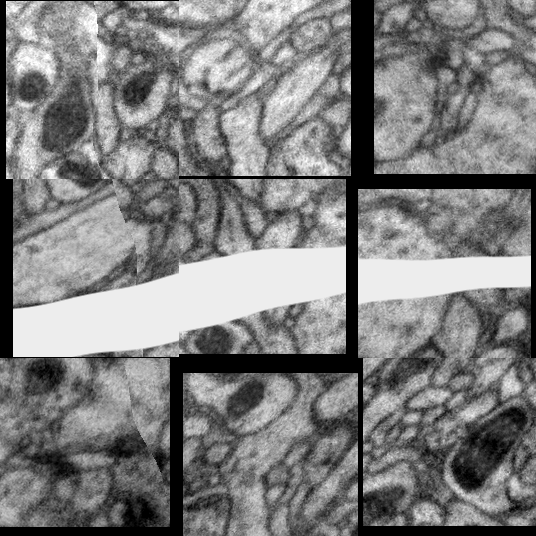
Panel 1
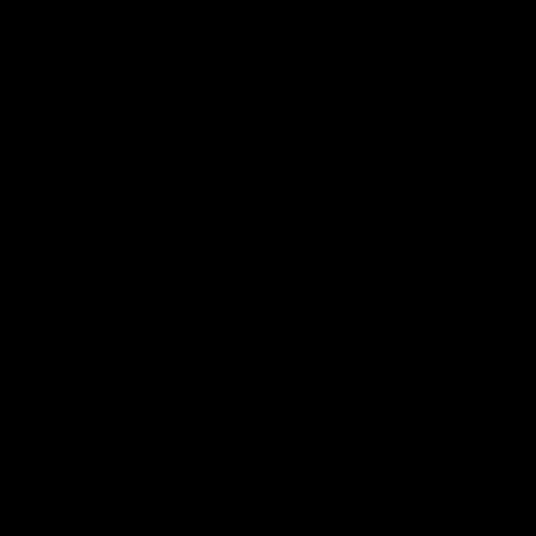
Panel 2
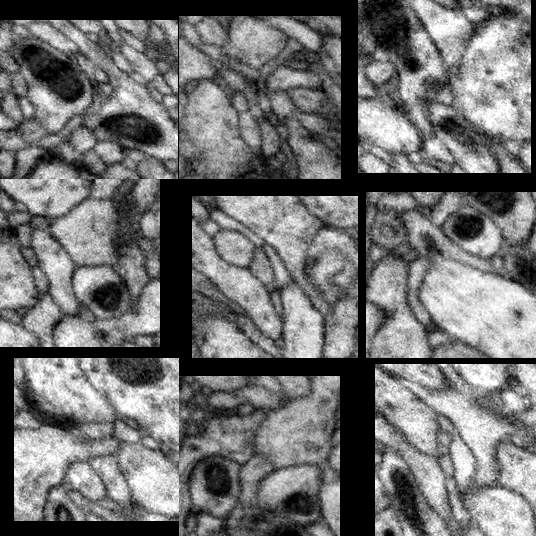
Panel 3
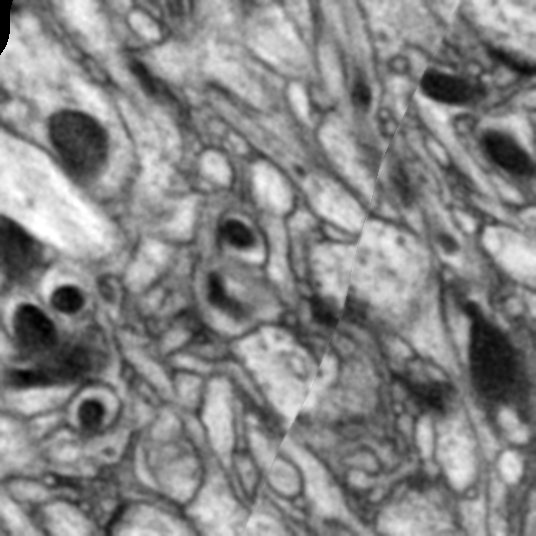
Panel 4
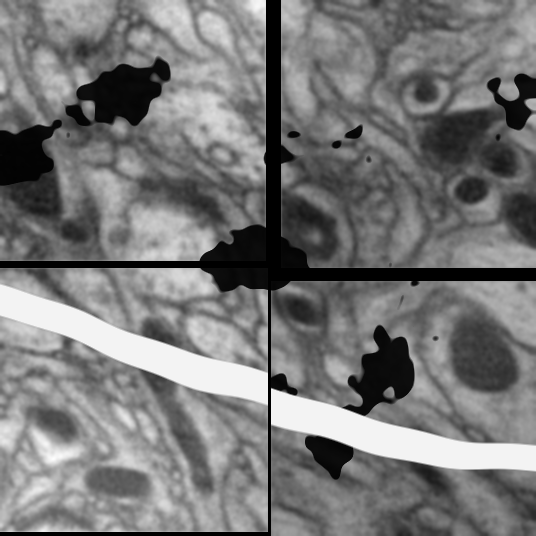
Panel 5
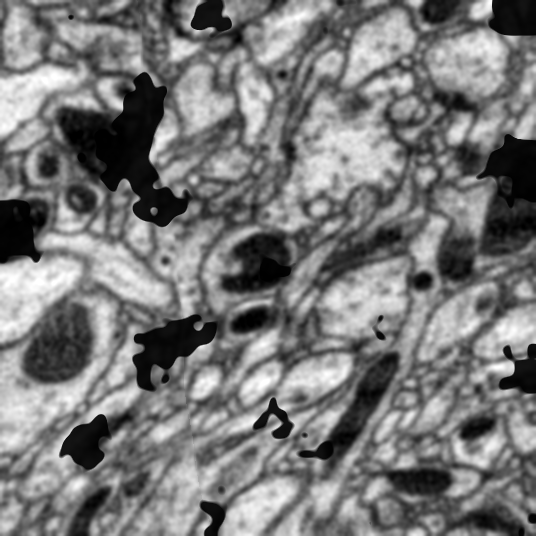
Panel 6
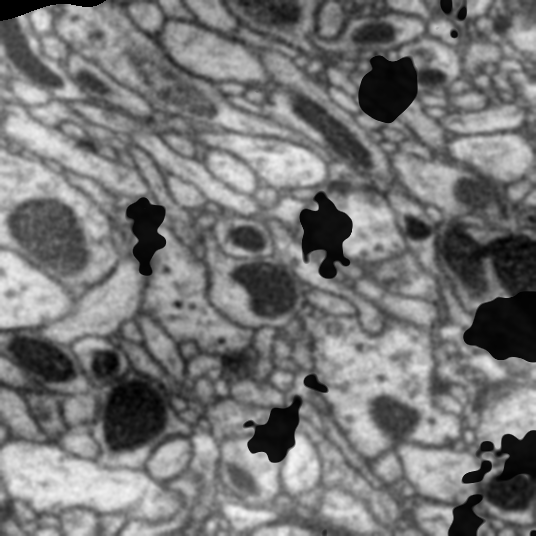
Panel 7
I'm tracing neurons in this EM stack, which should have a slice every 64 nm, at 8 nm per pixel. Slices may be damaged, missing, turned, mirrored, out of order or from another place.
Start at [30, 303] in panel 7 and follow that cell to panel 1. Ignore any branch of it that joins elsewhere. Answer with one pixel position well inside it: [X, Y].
[66, 258]

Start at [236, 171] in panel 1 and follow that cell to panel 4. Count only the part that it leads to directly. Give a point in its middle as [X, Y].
[217, 412]

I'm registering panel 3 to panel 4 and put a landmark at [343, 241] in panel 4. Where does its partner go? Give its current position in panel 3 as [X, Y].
[0, 310]

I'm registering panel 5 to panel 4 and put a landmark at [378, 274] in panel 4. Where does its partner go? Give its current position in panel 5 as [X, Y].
[165, 237]

